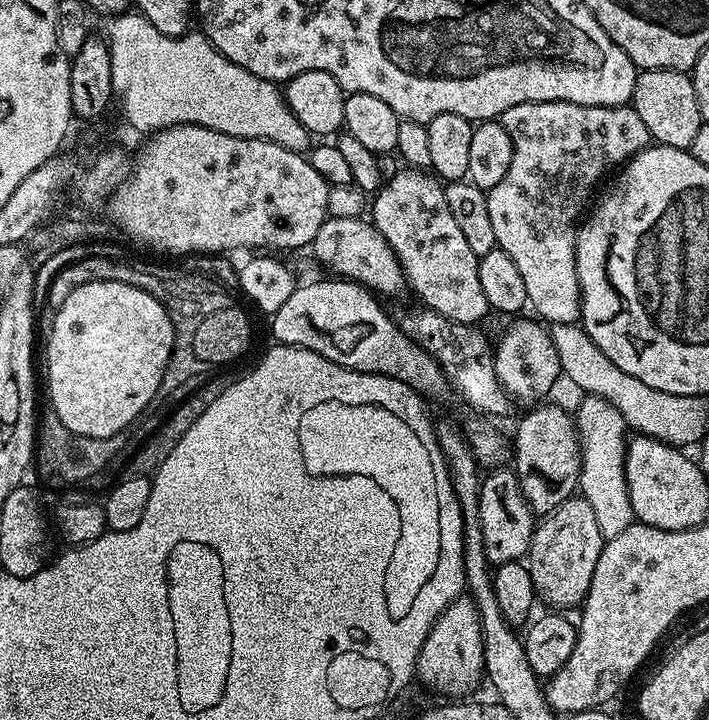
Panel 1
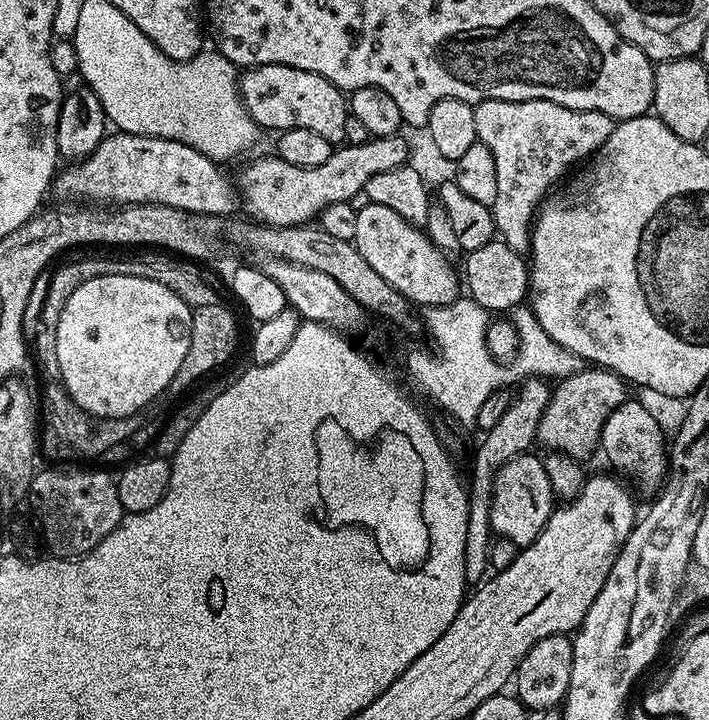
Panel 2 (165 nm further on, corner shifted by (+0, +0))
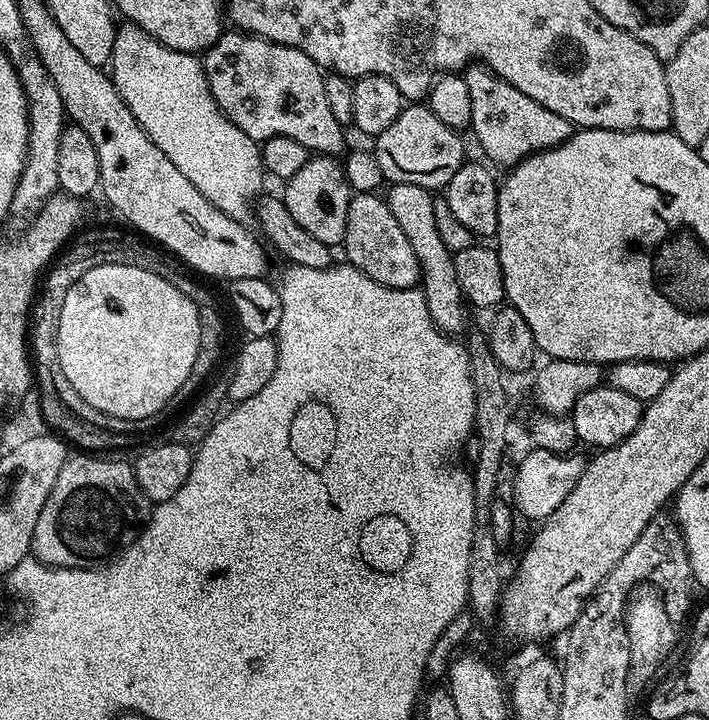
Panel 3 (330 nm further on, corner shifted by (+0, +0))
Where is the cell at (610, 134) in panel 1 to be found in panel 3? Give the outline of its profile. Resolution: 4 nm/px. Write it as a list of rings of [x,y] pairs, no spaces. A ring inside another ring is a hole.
[[[472,66],[463,73],[466,90],[470,90],[470,132],[476,135],[480,148],[493,160],[491,163],[515,166],[527,156],[544,152],[572,137],[574,126],[566,118],[546,110],[534,98],[526,98],[522,90],[510,86],[483,66]]]

